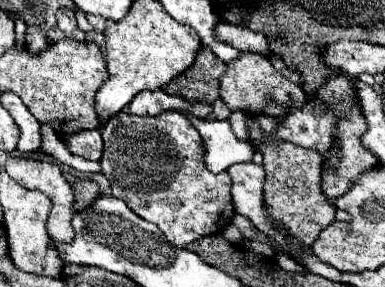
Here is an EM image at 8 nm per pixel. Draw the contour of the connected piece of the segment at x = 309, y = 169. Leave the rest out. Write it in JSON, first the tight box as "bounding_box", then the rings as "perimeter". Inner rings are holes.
{"bounding_box":[213,100,351,250],"perimeter":[[[217,100],[213,104],[213,116],[217,120],[227,120],[231,116],[229,122],[231,122],[235,136],[241,140],[249,140],[263,154],[263,168],[267,172],[265,188],[263,188],[263,202],[265,202],[265,210],[267,210],[273,226],[285,230],[291,238],[297,238],[305,248],[311,250],[311,246],[313,246],[315,238],[319,236],[319,232],[323,230],[323,226],[329,226],[335,218],[344,222],[351,220],[351,216],[347,212],[333,208],[333,204],[329,204],[321,192],[321,164],[323,164],[323,170],[331,170],[331,166],[337,168],[339,150],[331,148],[329,158],[323,162],[323,158],[317,150],[311,150],[311,148],[305,150],[305,148],[295,146],[285,140],[279,142],[277,140],[277,128],[279,128],[277,118],[265,116],[265,114],[251,118],[245,112],[231,114],[231,110],[221,100]],[[251,124],[257,124],[261,128],[261,134],[265,134],[263,140],[257,144],[251,140]]]}

